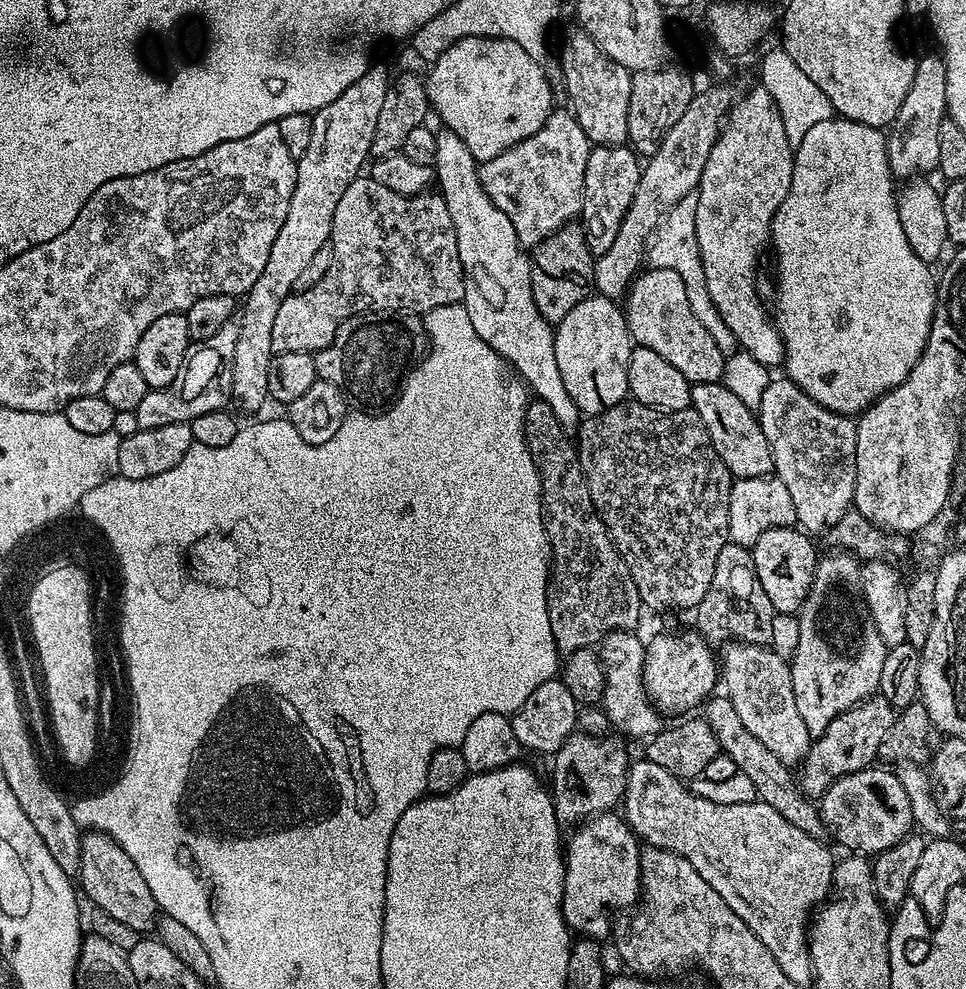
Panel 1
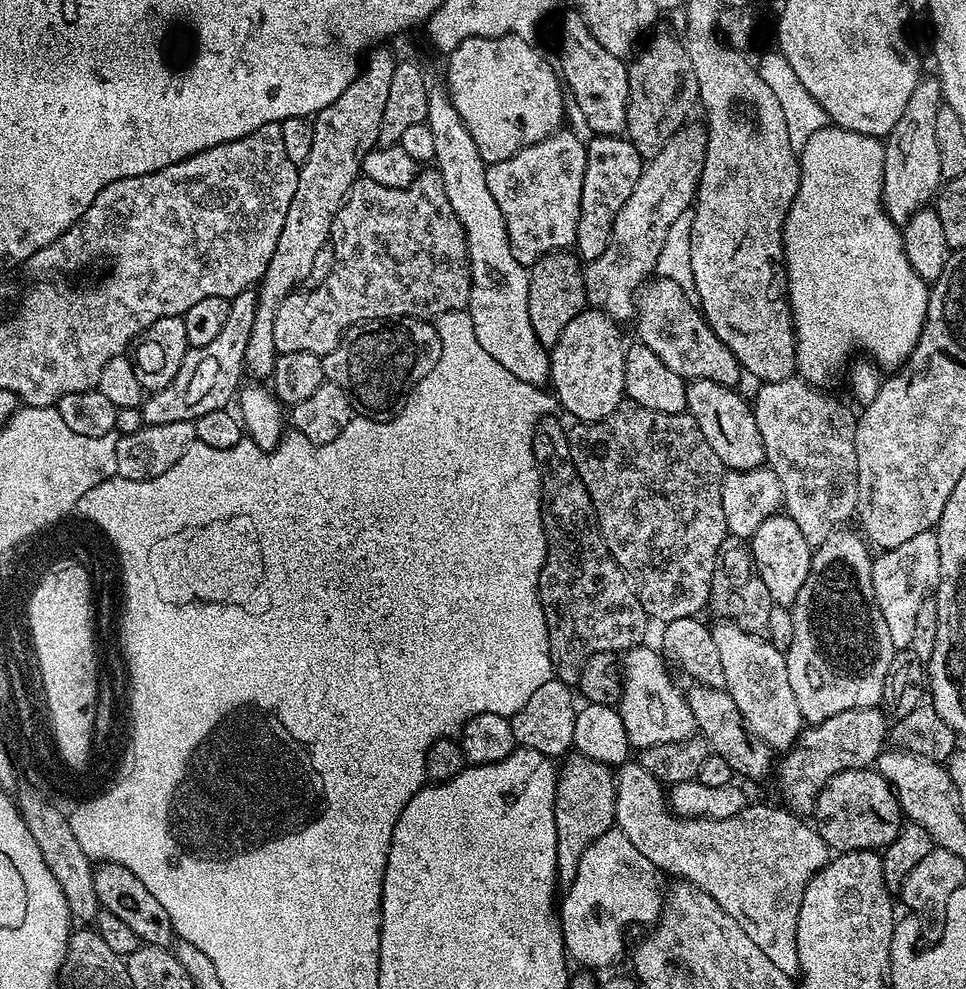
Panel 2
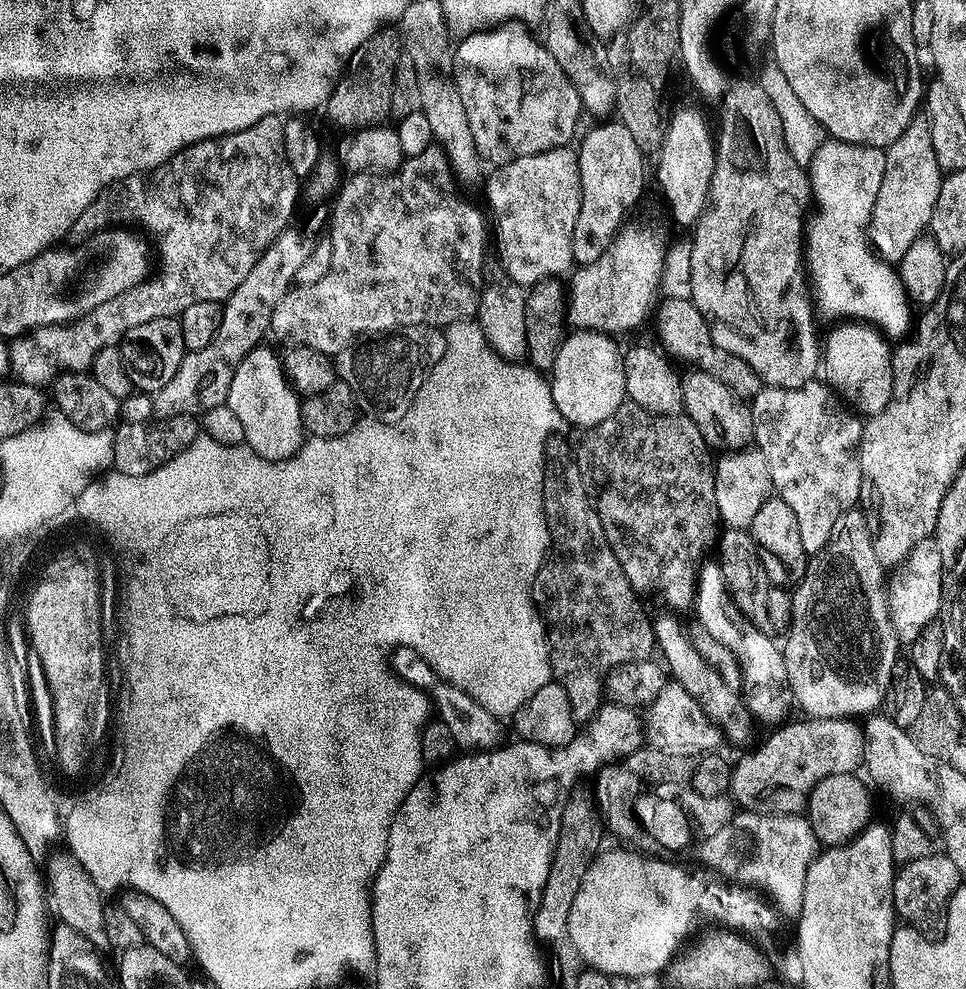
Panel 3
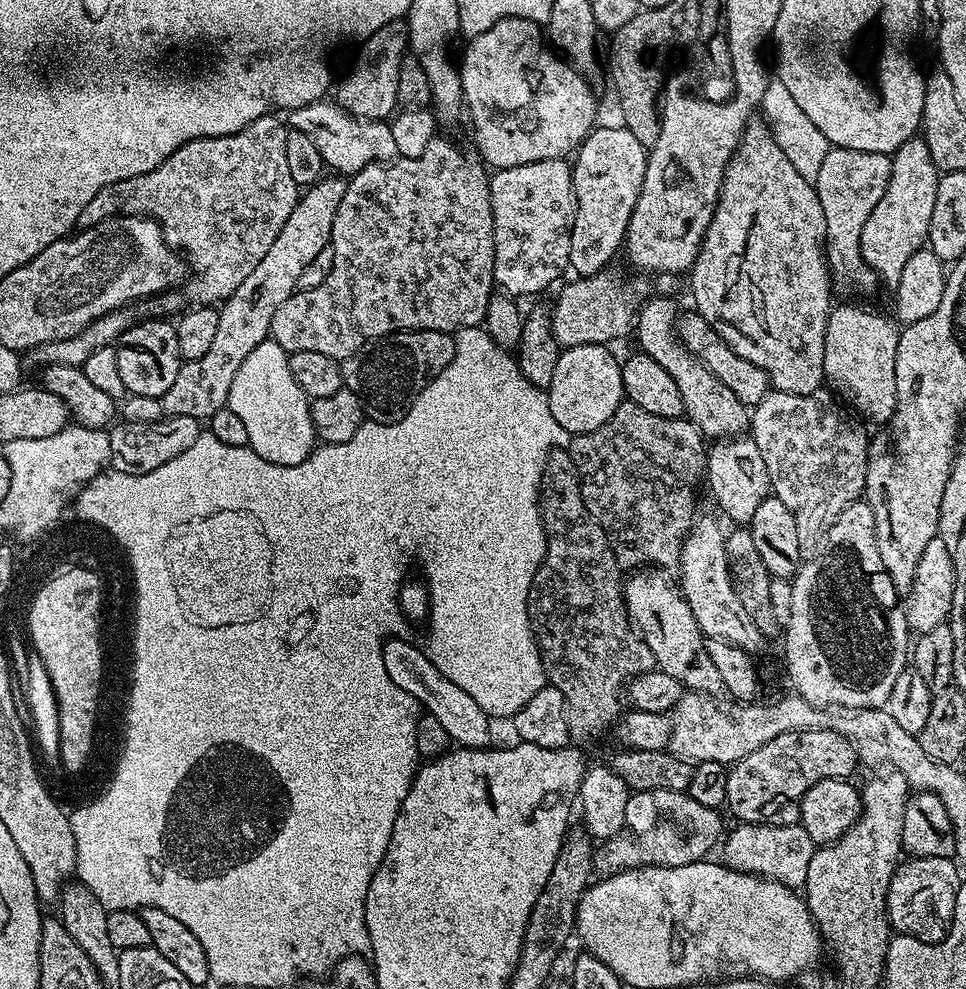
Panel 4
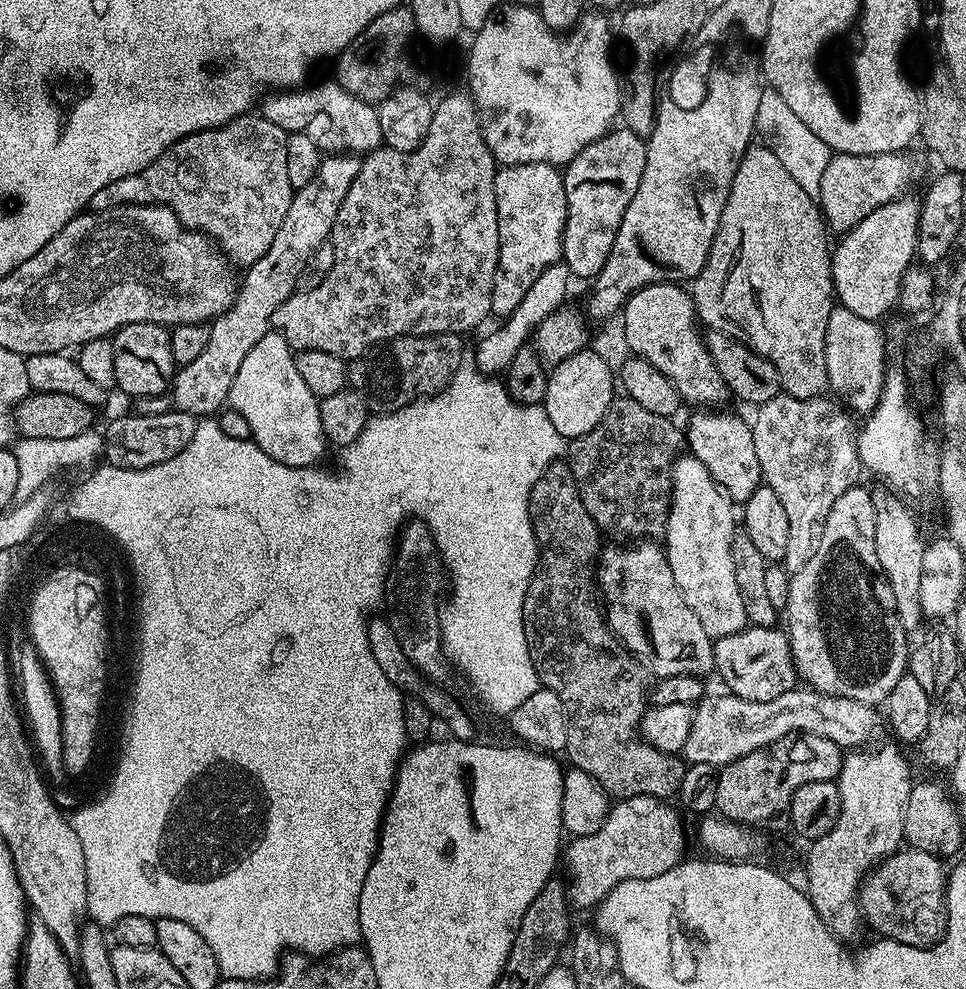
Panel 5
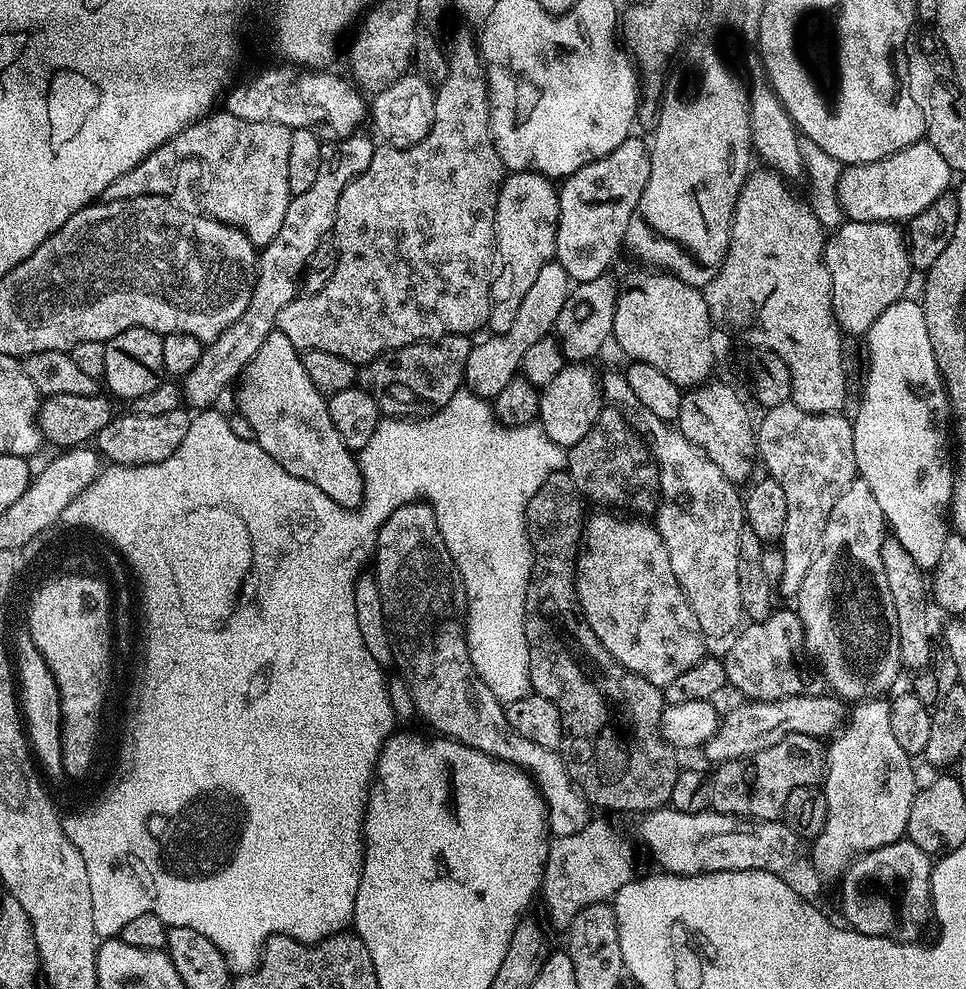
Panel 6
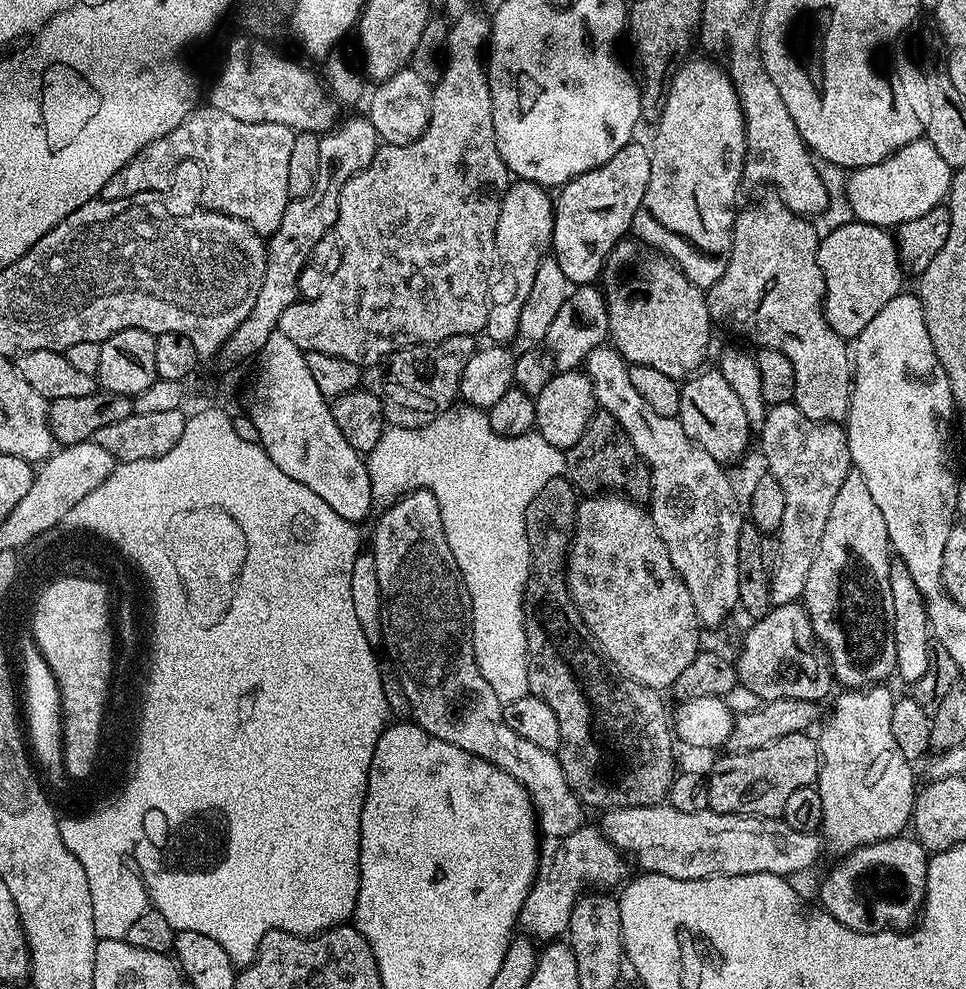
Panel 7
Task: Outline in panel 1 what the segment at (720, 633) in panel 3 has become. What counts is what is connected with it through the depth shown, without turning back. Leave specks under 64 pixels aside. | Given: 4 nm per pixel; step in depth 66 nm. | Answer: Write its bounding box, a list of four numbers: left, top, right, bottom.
[722,643,814,766]

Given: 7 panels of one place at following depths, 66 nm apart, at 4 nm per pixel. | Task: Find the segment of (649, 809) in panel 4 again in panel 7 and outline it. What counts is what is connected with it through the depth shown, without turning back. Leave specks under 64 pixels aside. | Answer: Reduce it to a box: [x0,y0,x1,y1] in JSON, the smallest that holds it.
[519,826,625,942]

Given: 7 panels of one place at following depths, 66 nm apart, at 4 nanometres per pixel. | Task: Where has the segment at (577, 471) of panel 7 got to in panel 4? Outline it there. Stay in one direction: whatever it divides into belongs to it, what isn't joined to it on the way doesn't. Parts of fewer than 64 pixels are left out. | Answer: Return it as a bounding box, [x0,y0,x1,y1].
[566,399,706,570]

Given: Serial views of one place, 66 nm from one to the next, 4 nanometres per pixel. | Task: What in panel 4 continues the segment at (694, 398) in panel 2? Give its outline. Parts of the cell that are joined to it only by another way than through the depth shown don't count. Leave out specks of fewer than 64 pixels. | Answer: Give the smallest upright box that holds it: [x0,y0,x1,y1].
[634,296,750,442]

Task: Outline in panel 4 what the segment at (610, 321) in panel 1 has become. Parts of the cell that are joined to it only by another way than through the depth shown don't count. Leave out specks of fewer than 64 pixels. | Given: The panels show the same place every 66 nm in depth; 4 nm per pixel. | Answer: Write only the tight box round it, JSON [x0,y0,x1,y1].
[546,344,626,434]

